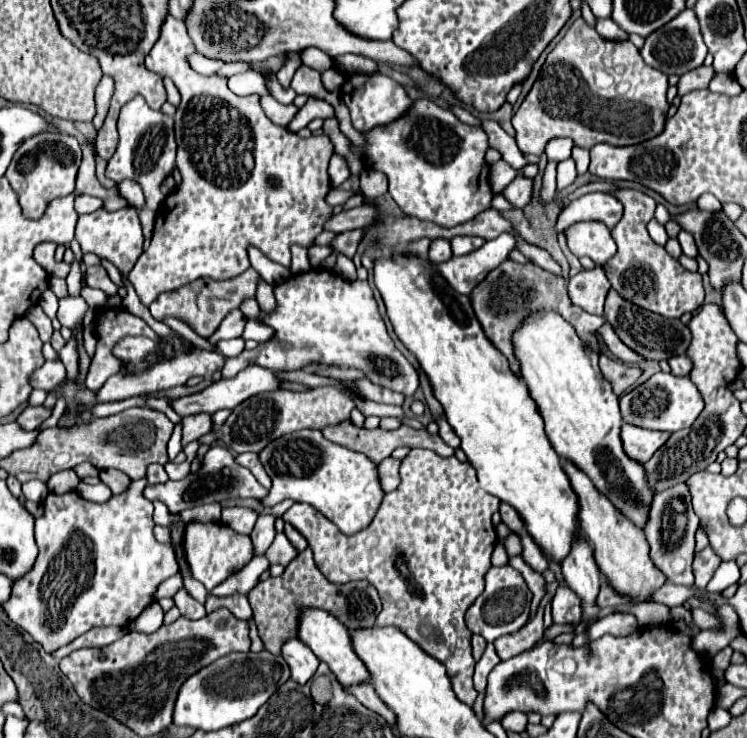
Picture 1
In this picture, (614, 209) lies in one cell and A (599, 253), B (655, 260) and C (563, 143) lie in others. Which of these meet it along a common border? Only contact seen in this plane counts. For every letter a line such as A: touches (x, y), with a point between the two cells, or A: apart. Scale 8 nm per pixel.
A: touches (588, 221)
B: touches (621, 206)
C: apart

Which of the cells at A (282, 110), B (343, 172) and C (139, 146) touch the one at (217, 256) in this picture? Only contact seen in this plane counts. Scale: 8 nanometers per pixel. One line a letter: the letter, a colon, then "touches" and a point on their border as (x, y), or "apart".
A: touches (267, 116)
B: touches (328, 170)
C: touches (175, 140)

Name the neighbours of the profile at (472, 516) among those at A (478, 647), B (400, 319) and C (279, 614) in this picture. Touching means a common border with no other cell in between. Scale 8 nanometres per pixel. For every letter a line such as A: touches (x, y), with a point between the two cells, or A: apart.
A: touches (471, 649)
B: touches (479, 483)
C: touches (348, 582)

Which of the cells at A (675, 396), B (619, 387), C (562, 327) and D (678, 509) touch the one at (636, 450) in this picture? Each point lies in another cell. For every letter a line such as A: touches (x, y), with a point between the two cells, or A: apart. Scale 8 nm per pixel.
A: touches (646, 428)
B: apart
C: touches (623, 449)
D: apart

